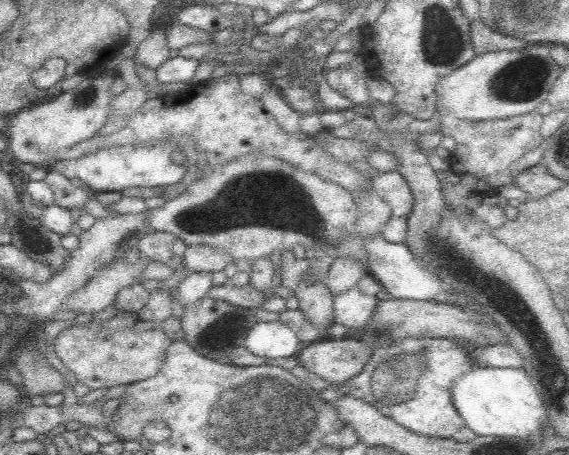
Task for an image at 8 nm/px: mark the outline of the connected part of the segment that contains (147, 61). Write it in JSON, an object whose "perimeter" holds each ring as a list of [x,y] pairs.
{"perimeter":[[[151,31],[149,37],[138,47],[133,61],[137,67],[155,70],[170,59],[166,31]]]}

